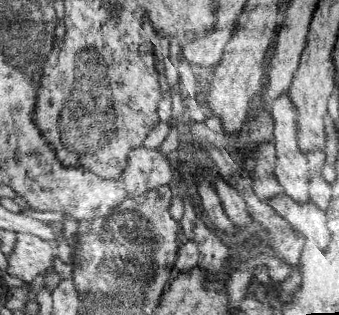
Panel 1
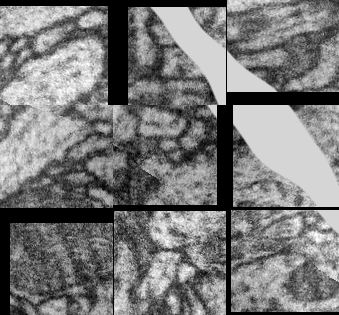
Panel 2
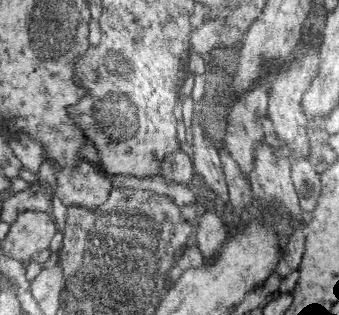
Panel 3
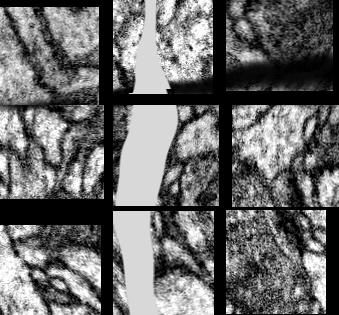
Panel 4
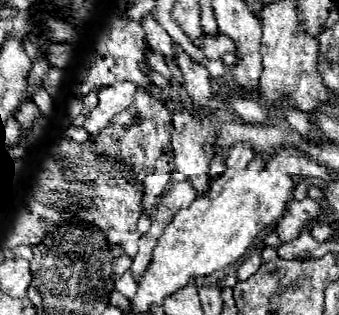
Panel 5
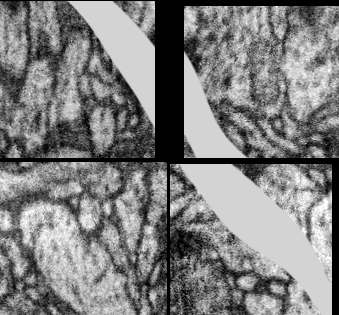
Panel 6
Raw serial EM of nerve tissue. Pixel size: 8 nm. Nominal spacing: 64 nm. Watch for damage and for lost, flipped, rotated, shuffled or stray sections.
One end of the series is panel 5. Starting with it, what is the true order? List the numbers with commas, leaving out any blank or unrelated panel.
5, 6, 2, 3, 4, 1

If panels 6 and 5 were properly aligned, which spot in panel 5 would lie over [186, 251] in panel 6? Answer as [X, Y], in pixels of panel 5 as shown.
[79, 222]

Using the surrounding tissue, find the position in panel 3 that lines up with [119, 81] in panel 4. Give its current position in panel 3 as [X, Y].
[190, 66]

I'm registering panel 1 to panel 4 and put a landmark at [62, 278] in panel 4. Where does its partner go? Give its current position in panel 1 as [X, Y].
[279, 259]

